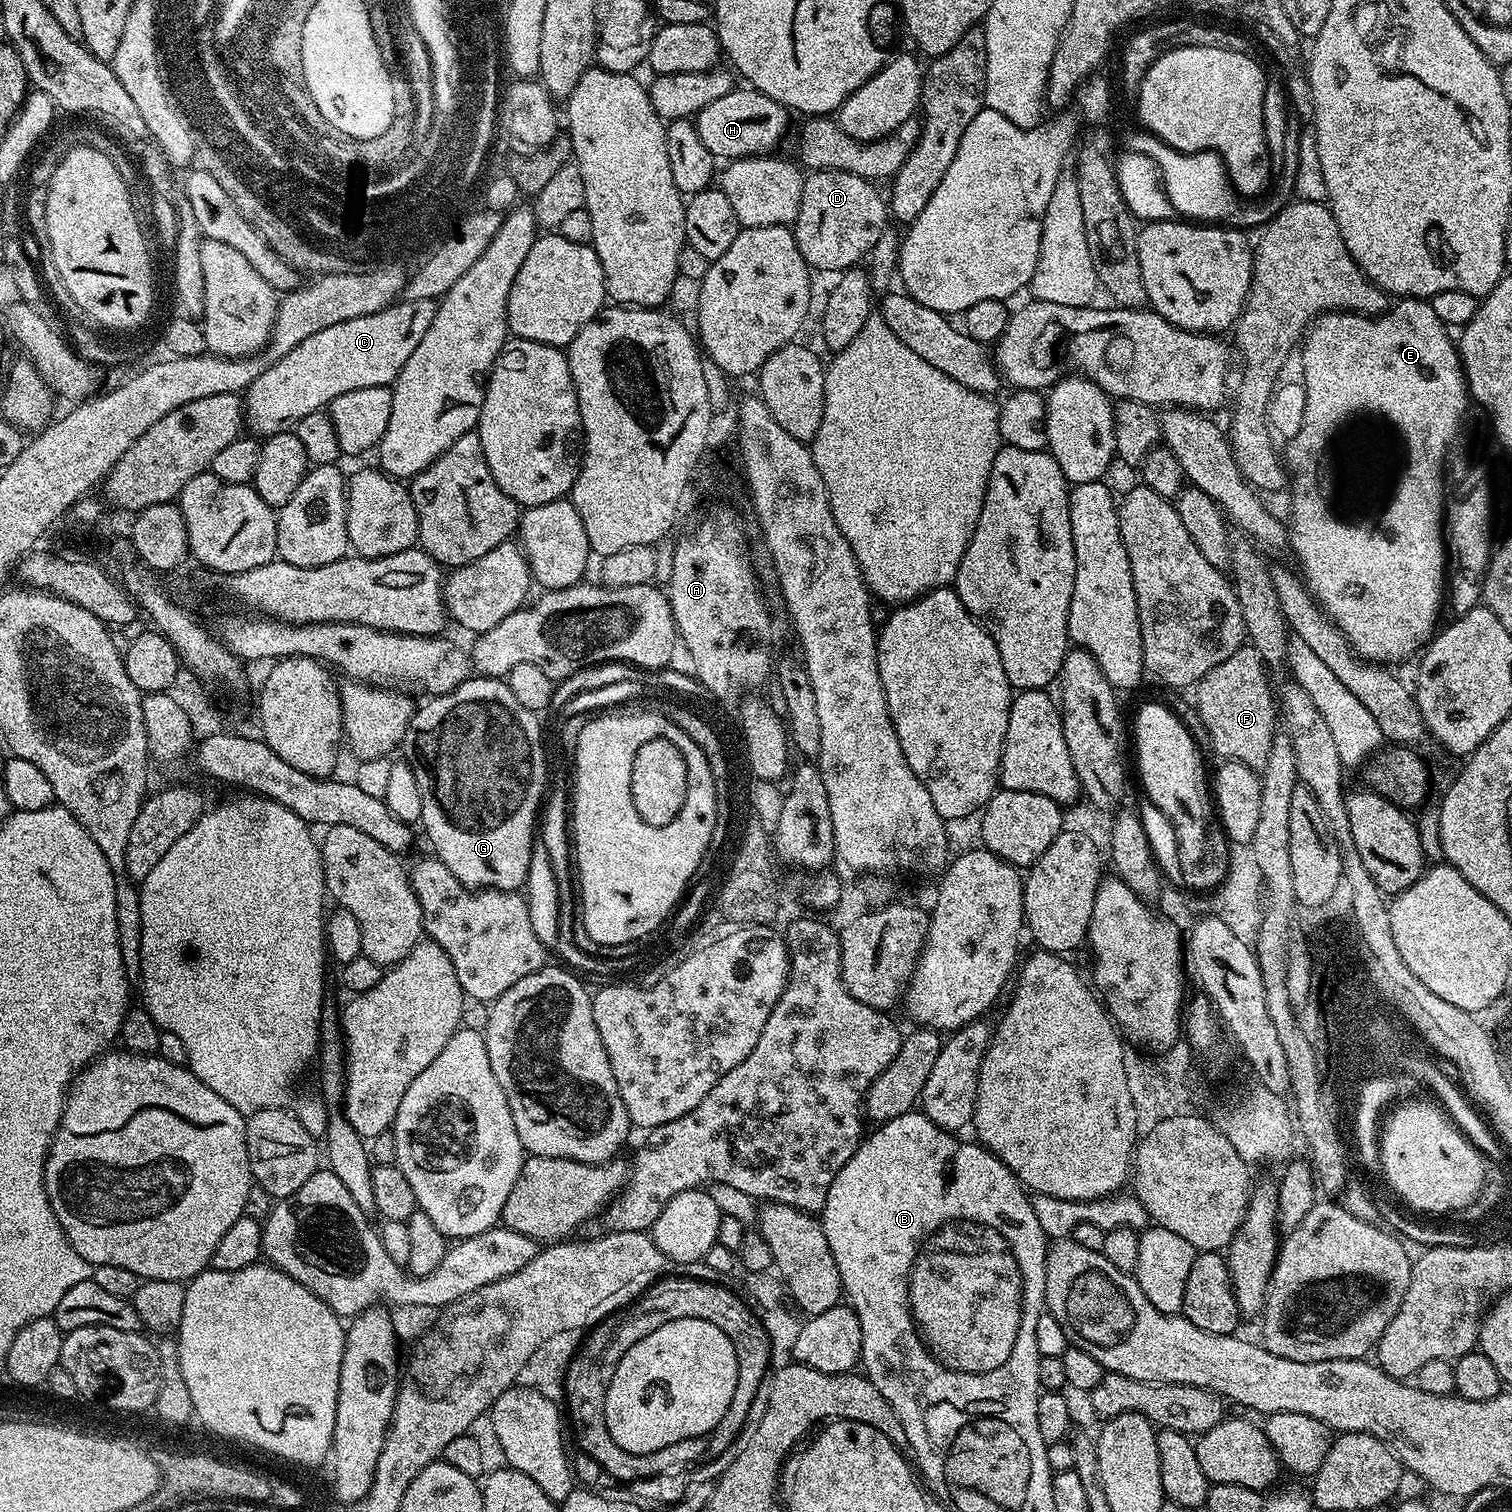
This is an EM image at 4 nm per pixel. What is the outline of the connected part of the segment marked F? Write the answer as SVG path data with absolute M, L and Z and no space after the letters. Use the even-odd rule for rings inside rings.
M1242 646L1237 652L1230 654L1226 662L1214 666L1210 674L1203 676L1194 688L1196 712L1208 731L1208 740L1212 743L1213 750L1224 760L1237 760L1257 770L1266 766L1271 744L1278 733L1278 704L1275 699L1272 701L1272 688L1268 685L1268 676L1264 671L1266 665L1259 653L1251 646Z

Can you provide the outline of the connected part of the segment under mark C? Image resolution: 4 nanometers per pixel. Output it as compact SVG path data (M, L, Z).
M401 299L395 304L378 310L374 314L366 314L362 318L350 318L346 322L338 322L338 326L326 326L326 330L318 330L318 334L310 334L306 342L294 346L290 354L286 354L278 362L274 362L243 393L244 423L249 433L260 438L267 438L295 429L306 414L327 409L334 398L342 394L350 394L350 390L366 390L391 385L396 375L406 366L410 354L422 342L422 334L430 330L430 322L434 322L436 300Z

